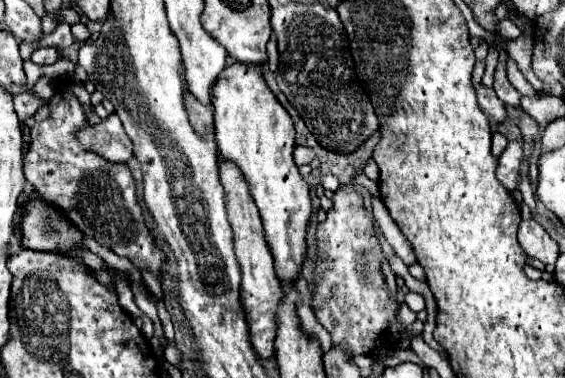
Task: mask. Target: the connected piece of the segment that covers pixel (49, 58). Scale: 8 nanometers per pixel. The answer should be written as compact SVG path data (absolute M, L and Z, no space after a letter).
M37 48L33 54L31 54L31 62L33 64L39 64L39 66L47 66L47 64L55 64L57 62L57 48Z

